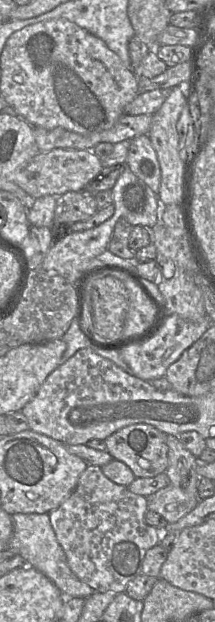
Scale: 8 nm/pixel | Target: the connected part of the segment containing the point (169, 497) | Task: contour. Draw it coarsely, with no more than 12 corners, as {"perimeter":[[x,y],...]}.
{"perimeter":[[171,483],[146,498],[169,524],[199,502],[198,492]]}

